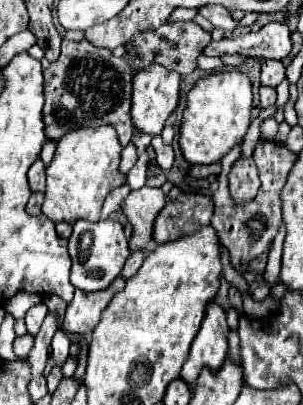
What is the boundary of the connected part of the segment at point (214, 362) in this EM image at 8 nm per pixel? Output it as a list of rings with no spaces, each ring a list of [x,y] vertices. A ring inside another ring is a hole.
[[[210,301],[206,305],[206,315],[202,321],[202,327],[192,343],[190,355],[182,367],[180,377],[192,385],[202,367],[210,367],[212,371],[216,371],[224,359],[226,359],[226,351],[228,351],[228,323],[226,323],[226,311],[216,305],[214,301]]]

